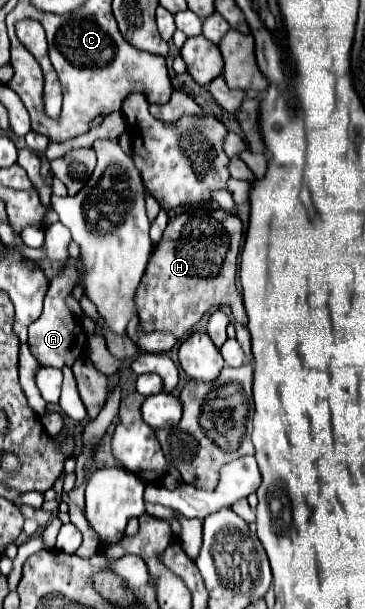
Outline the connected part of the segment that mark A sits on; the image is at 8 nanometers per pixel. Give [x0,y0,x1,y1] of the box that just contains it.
[28,266,87,368]

